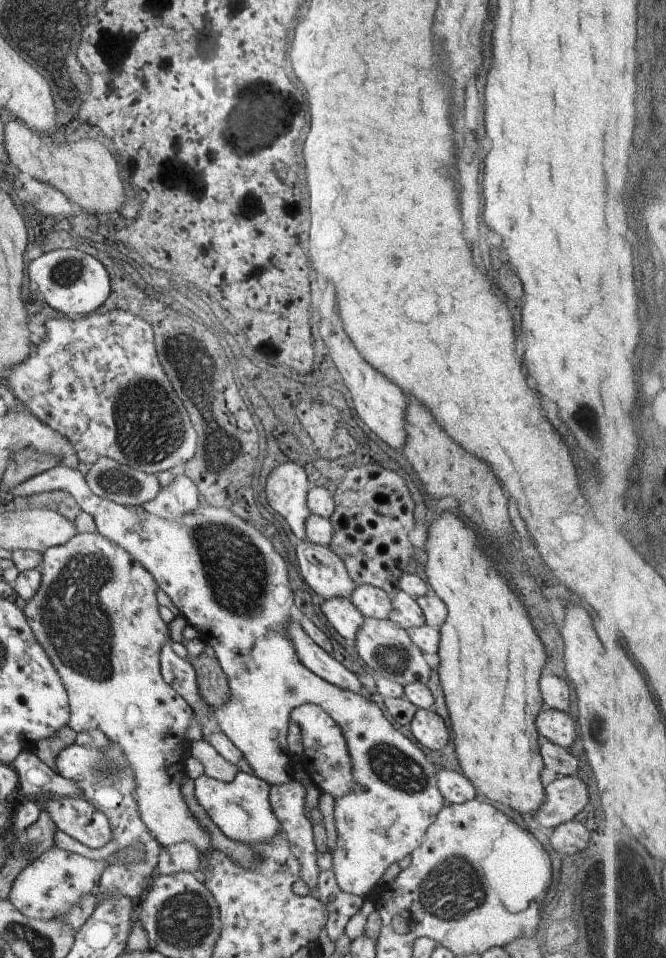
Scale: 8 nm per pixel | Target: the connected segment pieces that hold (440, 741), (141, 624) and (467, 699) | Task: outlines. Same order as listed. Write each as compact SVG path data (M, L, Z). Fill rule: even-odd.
M419 709L410 728L416 742L428 750L440 750L448 744L450 730L446 722L432 710Z
M98 531L96 534L78 533L68 542L48 548L42 555L40 590L36 597L26 600L23 611L66 688L70 704L68 725L77 733L98 730L121 749L133 773L133 798L137 810L149 834L160 845L189 841L200 854L208 853L211 848L209 835L190 813L179 784L183 779L181 775L186 773L184 752L190 747L185 731L194 713L187 702L164 682L161 674L159 655L169 632L159 613L156 580L132 558L132 554ZM176 746L181 746L181 756L174 753Z
M444 512L427 529L427 582L448 608L448 618L439 630L437 654L440 658L440 684L450 710L458 764L462 774L470 779L480 794L492 802L508 804L531 821L546 800L545 788L540 782L540 771L544 768L540 737L534 726L536 714L542 710L538 678L546 662L544 646L536 636L522 602L518 602L516 594L508 588L506 578L494 570L490 556L485 553L480 538L472 532L472 528L454 514Z

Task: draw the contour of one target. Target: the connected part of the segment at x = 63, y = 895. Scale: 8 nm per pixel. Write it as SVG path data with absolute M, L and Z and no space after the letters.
M53 847L32 862L17 878L9 891L9 902L26 917L36 919L56 919L64 917L81 899L95 892L101 882L101 875L110 864L122 864L126 858L132 863L143 857L140 849L129 848L123 854L116 854L104 861L94 861L81 855Z

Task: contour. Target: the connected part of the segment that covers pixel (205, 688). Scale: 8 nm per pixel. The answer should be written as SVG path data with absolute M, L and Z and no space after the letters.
M210 645L191 664L197 675L200 699L212 708L219 707L229 698L227 677L217 662Z

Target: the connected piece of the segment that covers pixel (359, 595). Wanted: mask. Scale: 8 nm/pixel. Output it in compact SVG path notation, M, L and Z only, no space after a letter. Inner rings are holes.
M370 584L355 587L350 594L350 600L365 618L388 619L392 612L392 600L388 594Z

